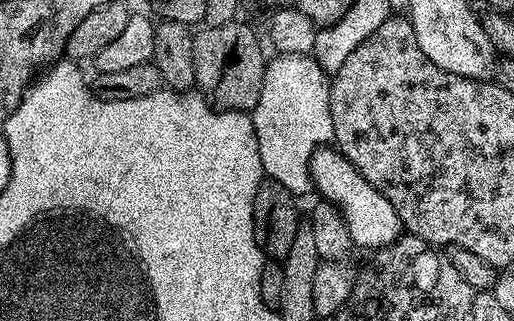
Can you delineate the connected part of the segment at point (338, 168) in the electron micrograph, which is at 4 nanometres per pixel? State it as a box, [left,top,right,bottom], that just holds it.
[309,145,403,249]

